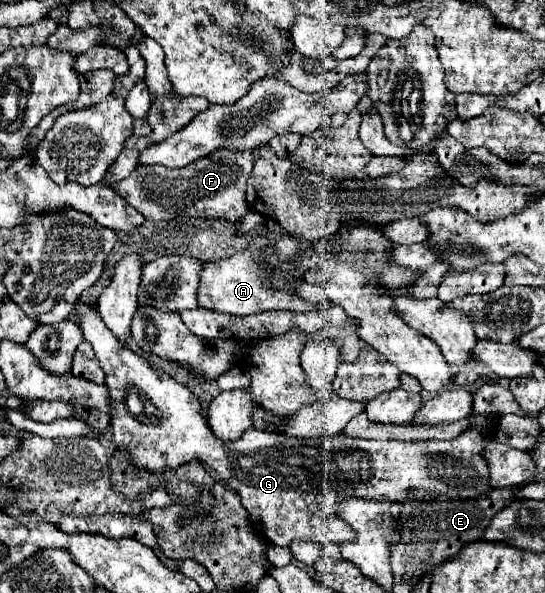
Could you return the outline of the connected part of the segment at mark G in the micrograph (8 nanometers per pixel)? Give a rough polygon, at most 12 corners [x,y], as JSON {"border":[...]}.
{"border":[[76,306],[134,466],[206,462],[270,544],[352,542],[346,498],[490,490],[496,422],[450,442],[222,444],[198,398]]}

